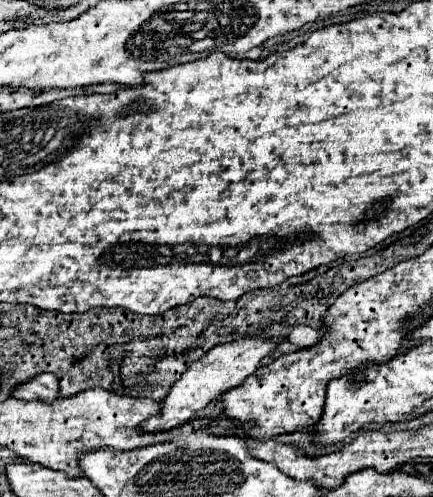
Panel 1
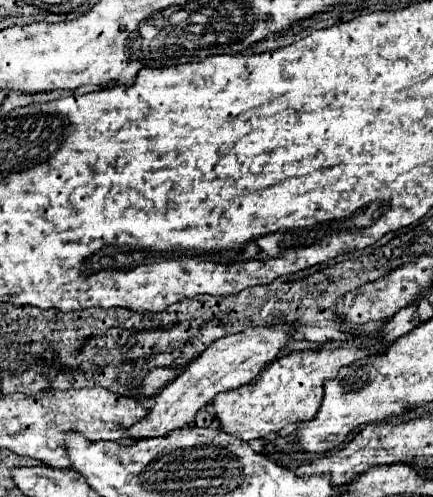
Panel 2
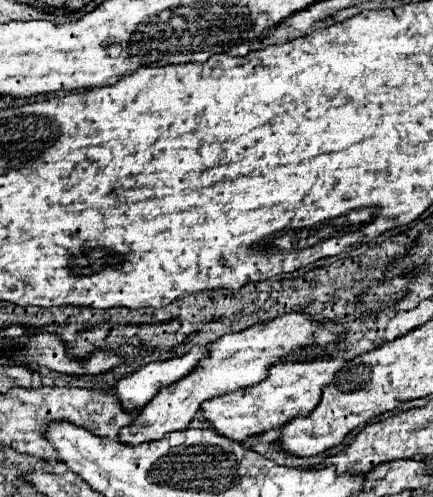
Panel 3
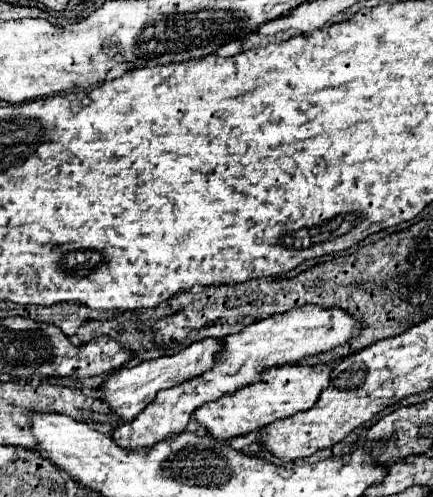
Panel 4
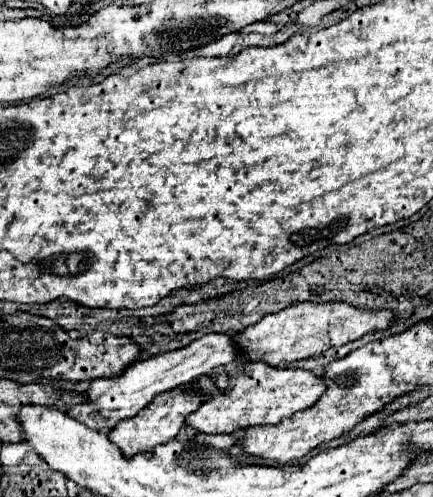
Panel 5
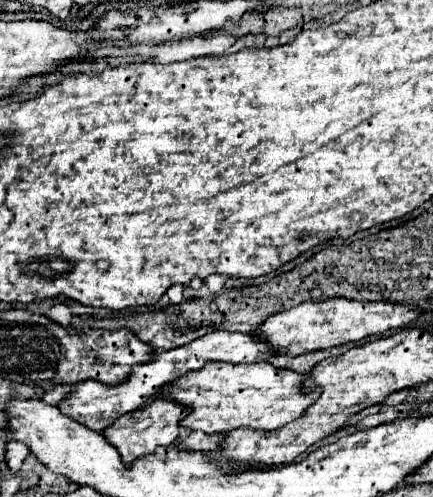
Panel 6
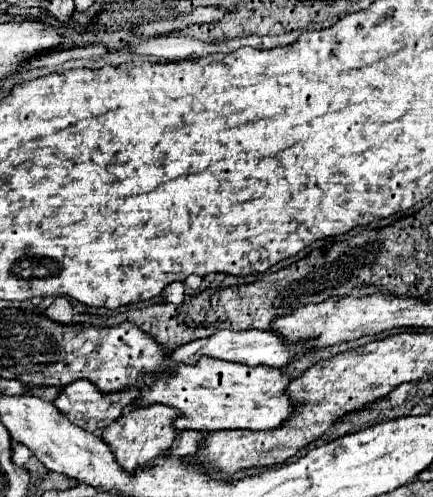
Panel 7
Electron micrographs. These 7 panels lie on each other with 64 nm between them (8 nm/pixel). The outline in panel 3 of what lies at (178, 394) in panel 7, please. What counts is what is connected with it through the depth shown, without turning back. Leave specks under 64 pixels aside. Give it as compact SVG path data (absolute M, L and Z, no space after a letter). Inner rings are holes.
M326 356L312 360L280 360L278 364L272 364L272 368L268 368L268 376L260 384L212 398L202 404L202 412L206 420L214 426L214 430L218 430L222 436L244 442L254 434L280 428L296 416L308 416L318 406L322 388L332 382L334 374L344 364L346 360L342 356Z

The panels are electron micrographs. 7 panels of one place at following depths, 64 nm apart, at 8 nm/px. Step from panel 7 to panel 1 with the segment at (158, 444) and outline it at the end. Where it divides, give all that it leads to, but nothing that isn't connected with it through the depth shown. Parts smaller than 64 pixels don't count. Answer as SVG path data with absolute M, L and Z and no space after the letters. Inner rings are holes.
M242 338L230 344L220 344L214 346L202 360L194 362L184 374L182 378L170 388L166 400L162 402L162 412L160 416L154 416L150 420L146 420L142 424L142 428L146 432L164 432L164 430L172 430L182 426L184 422L192 420L192 416L202 410L204 406L208 406L208 402L212 402L216 396L220 396L222 392L240 386L250 374L254 374L258 370L258 366L266 360L266 356L274 350L274 342L266 340L266 338Z

